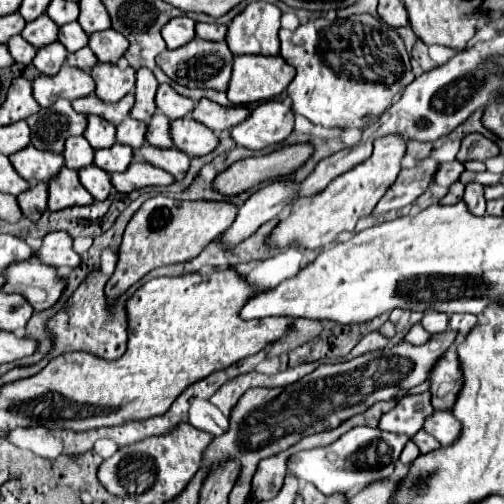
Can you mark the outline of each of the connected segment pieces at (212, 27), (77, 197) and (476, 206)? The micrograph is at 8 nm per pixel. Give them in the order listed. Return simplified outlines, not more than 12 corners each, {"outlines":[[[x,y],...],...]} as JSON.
{"outlines":[[[197,24],[197,36],[221,42],[227,36],[227,26]],[[75,170],[49,182],[49,210],[87,206],[95,198]],[[467,184],[463,202],[473,216],[485,216],[483,186]]]}

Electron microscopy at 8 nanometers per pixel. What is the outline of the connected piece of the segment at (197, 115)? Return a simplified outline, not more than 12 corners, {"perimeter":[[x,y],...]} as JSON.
{"perimeter":[[197,102],[193,118],[213,132],[231,130],[249,118],[245,106]]}

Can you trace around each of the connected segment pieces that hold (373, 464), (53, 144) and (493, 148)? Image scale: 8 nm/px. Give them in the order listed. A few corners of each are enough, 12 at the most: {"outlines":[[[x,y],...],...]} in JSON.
{"outlines":[[[355,426],[287,468],[327,496],[393,476],[407,442]],[[69,100],[41,108],[27,120],[33,146],[63,154],[81,136],[87,116]],[[467,134],[457,152],[459,162],[489,160],[499,154],[483,134]]]}

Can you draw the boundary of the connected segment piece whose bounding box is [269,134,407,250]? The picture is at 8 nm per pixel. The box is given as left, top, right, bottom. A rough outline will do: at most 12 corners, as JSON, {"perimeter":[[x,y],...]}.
{"perimeter":[[407,138],[373,154],[323,192],[297,200],[273,230],[275,248],[309,250],[353,232],[401,172]]}

